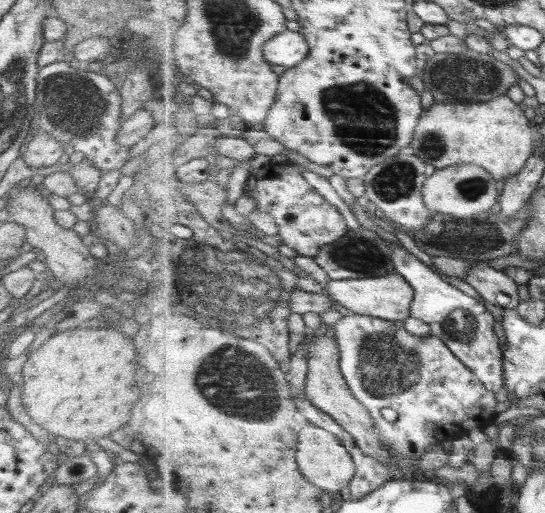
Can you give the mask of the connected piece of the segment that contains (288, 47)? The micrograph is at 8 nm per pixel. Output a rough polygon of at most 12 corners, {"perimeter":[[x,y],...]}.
{"perimeter":[[288,30],[263,46],[271,64],[296,67],[309,57],[301,31]]}

